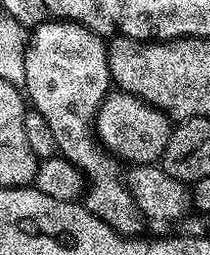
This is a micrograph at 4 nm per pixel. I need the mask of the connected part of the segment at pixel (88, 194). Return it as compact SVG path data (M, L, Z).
M44 21L31 30L30 40L24 47L24 84L27 100L31 108L41 113L54 135L54 143L59 156L67 161L82 164L82 172L90 182L83 194L82 203L102 223L106 223L116 233L124 237L139 237L145 232L146 218L140 212L138 203L130 195L122 173L116 170L117 162L97 143L94 138L96 111L110 92L108 75L108 53L105 38L95 34L85 25L76 21Z

